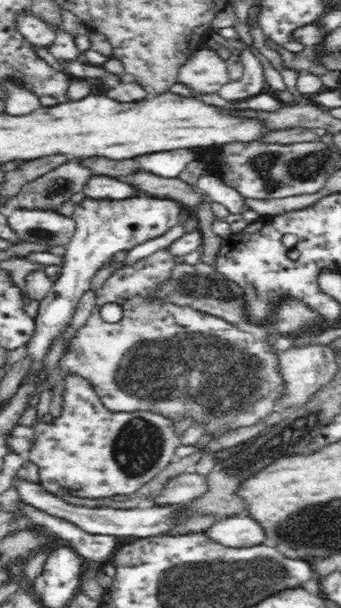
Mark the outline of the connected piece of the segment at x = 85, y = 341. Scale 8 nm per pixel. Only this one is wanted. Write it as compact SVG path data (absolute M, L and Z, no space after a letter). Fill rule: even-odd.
M166 248L157 250L155 253L137 260L132 266L126 266L116 269L103 283L101 289L95 291L96 299L95 305L86 320L85 325L78 329L75 336L71 339L68 351L66 351L57 363L57 368L54 370L46 370L47 375L41 383L43 390L51 390L52 397L49 403L49 412L53 417L59 417L63 413L63 393L65 393L65 377L69 375L76 375L80 379L88 381L90 388L98 395L98 400L110 411L110 412L132 412L133 410L144 409L153 410L160 414L167 415L169 417L191 417L192 423L197 421L203 421L207 423L207 436L217 436L220 432L237 429L239 426L255 425L259 421L265 421L273 410L278 410L277 399L282 394L282 379L280 378L277 366L277 352L273 350L273 346L269 345L265 339L255 339L250 332L239 330L234 324L209 315L208 313L196 310L193 306L189 305L176 305L176 303L170 303L164 301L162 297L156 295L158 290L164 287L165 281L171 277L173 273L173 267L177 265L177 262L173 260ZM106 303L116 303L123 309L122 318L116 323L108 323L101 318L99 309Z

